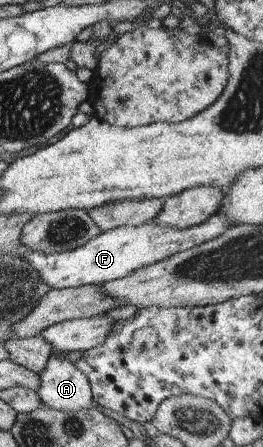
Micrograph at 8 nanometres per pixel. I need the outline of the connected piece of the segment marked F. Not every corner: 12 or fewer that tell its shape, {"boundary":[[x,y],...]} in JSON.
{"boundary":[[224,213],[174,228],[102,231],[84,246],[19,255],[52,289],[103,285],[223,235]]}

